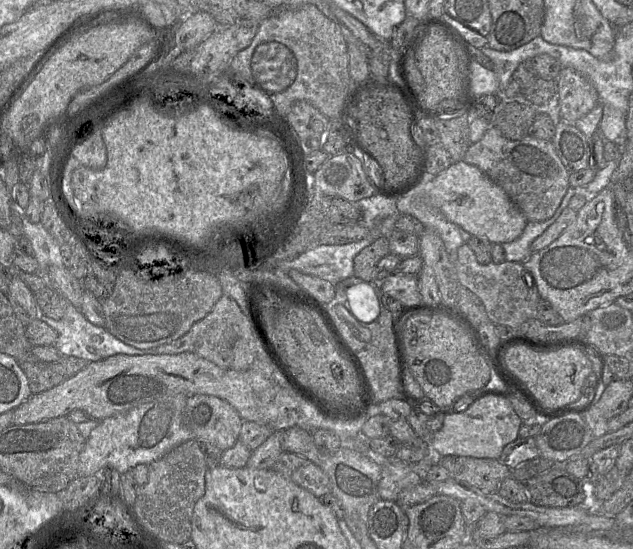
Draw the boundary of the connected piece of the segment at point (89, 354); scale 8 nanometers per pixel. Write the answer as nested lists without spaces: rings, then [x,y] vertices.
[[[69,301],[64,316],[59,320],[54,320],[45,316],[37,306],[37,319],[44,321],[57,332],[57,339],[53,346],[63,356],[74,356],[87,360],[88,362],[100,361],[117,354],[124,355],[159,355],[155,348],[138,349],[127,345],[113,336],[104,327],[98,327],[89,322],[79,309]]]

